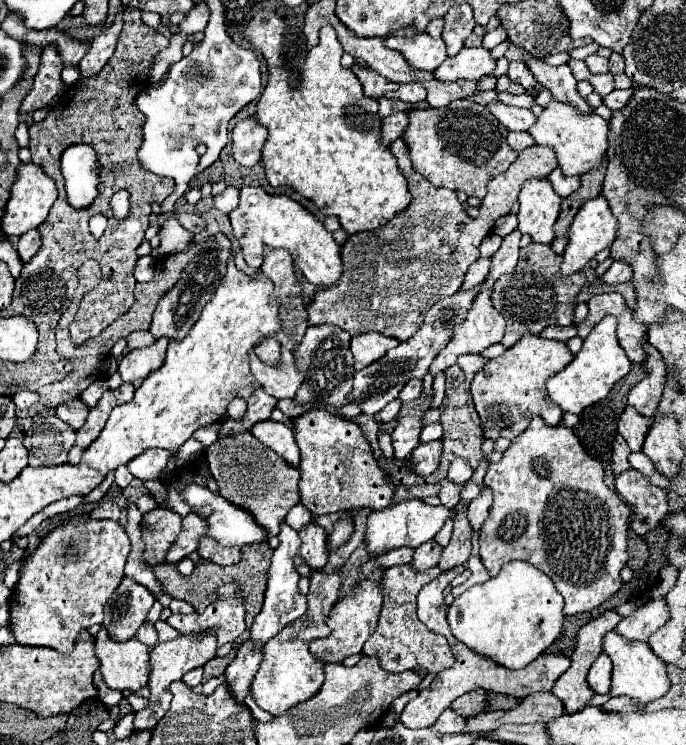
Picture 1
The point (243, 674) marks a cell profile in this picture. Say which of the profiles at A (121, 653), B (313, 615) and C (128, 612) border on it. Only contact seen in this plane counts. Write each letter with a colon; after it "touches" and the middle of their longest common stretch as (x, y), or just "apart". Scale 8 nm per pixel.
A: apart
B: touches (258, 666)
C: apart

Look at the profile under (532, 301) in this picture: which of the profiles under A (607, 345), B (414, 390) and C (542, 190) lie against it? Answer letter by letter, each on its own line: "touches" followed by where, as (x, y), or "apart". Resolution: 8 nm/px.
A: apart
B: apart
C: touches (542, 243)

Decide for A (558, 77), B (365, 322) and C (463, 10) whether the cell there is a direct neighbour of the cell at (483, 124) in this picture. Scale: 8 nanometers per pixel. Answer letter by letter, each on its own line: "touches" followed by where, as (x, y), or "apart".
A: apart
B: touches (422, 174)
C: apart

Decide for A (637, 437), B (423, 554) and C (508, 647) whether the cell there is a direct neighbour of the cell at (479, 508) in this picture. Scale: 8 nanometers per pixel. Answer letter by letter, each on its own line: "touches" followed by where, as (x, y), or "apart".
A: apart
B: apart
C: apart

